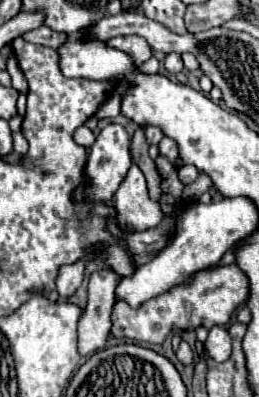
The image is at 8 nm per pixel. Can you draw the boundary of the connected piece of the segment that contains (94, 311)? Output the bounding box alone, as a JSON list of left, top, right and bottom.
[78,268,120,356]

